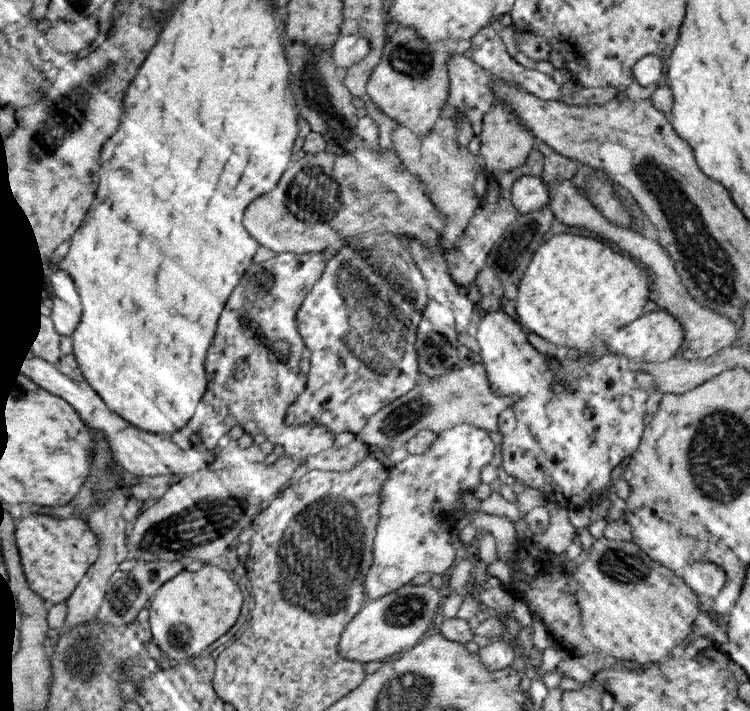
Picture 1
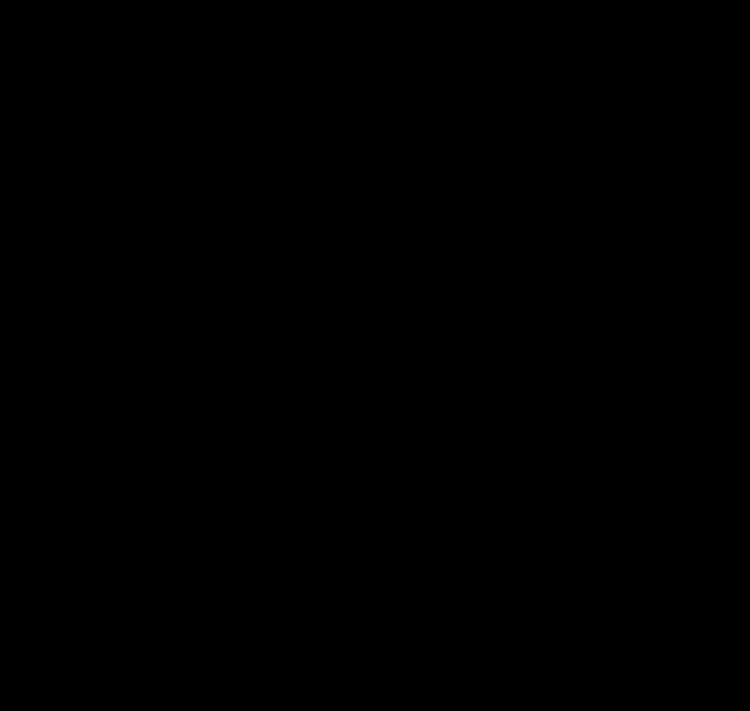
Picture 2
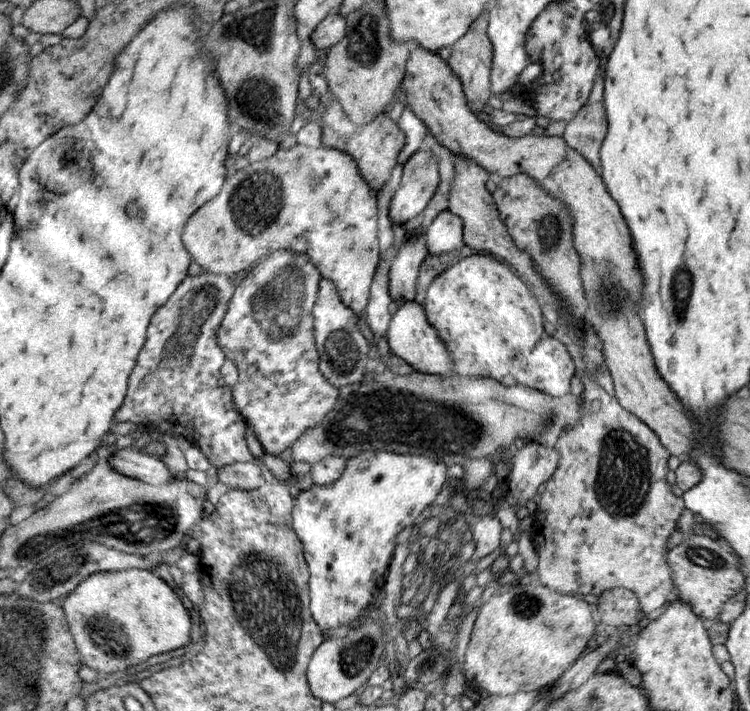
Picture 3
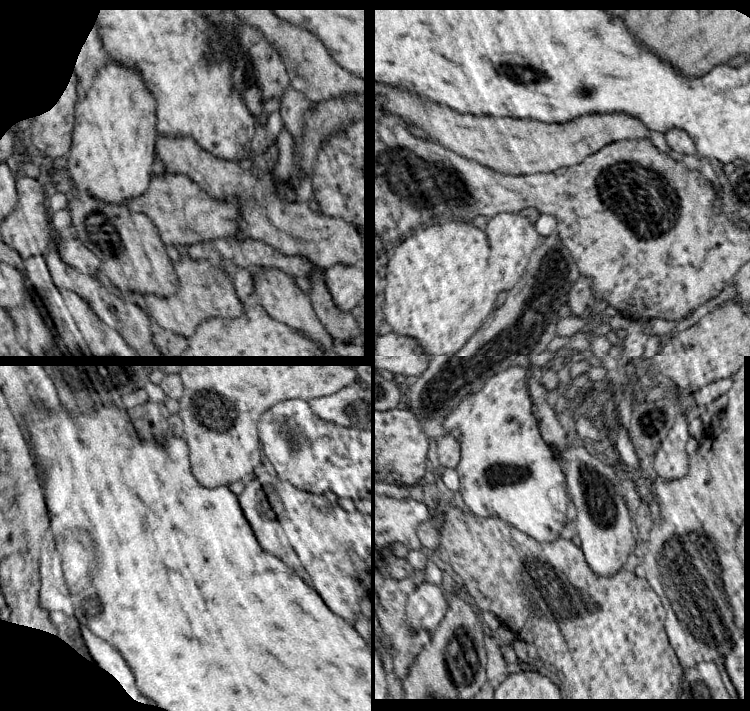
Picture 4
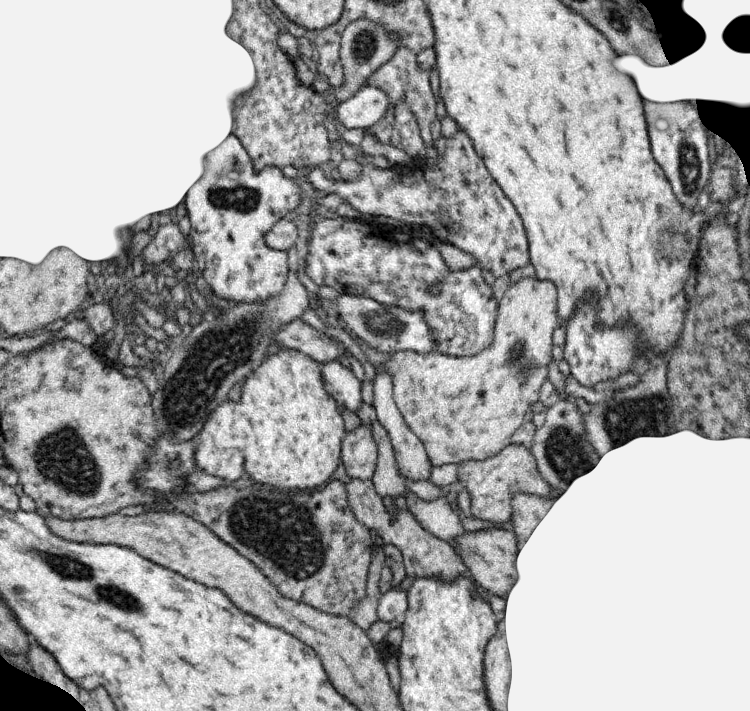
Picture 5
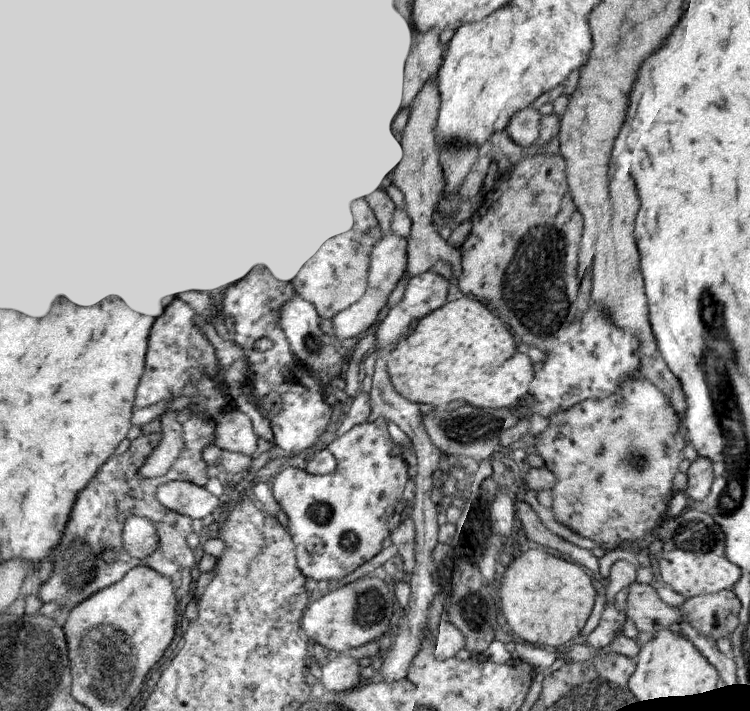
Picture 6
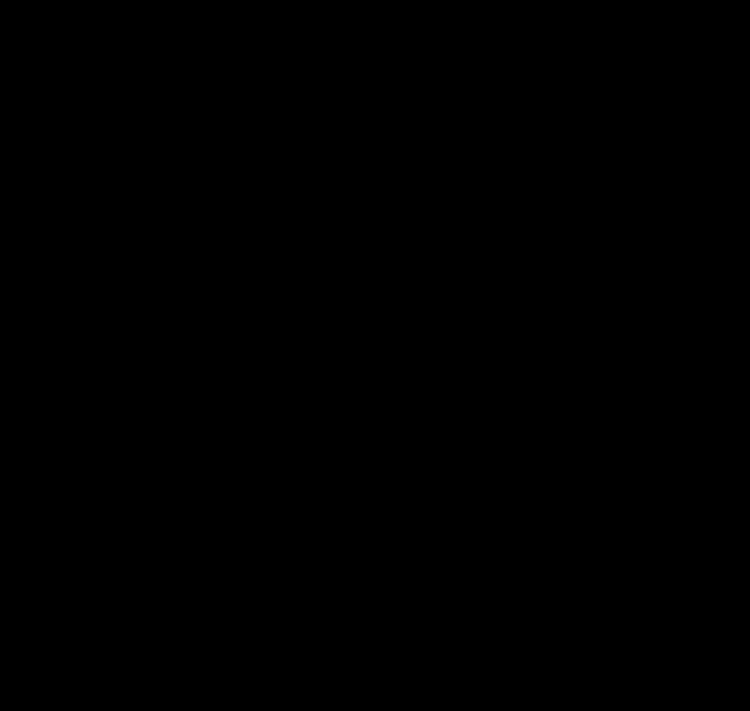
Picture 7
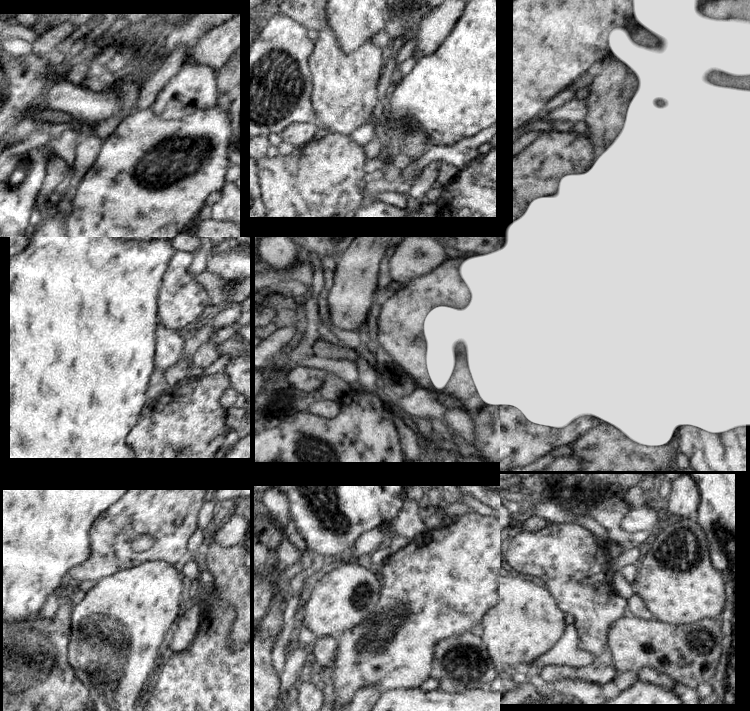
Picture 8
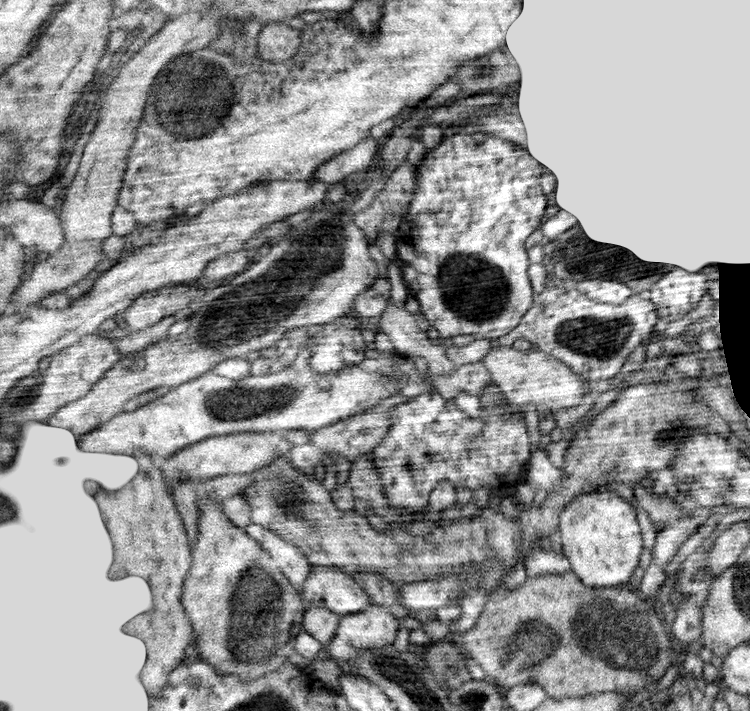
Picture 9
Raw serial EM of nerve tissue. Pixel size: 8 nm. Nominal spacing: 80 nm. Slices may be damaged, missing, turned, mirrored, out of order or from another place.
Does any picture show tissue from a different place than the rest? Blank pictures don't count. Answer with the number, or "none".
9

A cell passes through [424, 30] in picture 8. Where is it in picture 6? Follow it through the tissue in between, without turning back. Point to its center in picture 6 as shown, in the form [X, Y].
[417, 170]

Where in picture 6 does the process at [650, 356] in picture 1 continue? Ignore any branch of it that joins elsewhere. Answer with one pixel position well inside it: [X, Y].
[461, 353]

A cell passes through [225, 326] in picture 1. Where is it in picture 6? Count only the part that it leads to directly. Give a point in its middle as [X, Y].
[180, 365]

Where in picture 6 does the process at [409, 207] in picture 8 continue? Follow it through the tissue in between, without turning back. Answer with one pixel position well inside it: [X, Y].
[388, 260]

